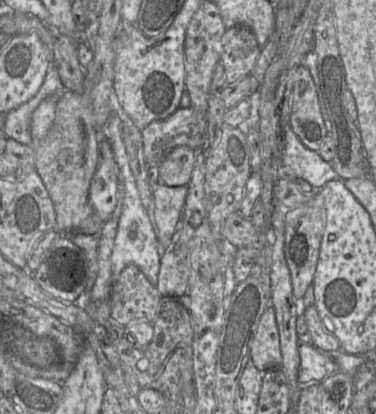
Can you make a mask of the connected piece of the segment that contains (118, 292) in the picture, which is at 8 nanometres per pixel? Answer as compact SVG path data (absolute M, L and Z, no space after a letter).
M129 264L112 285L110 317L121 326L140 320L153 323L160 297L156 286L149 282L136 265Z

